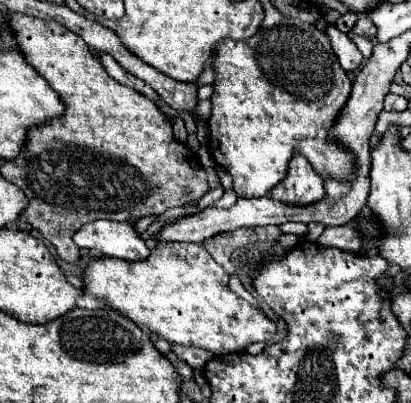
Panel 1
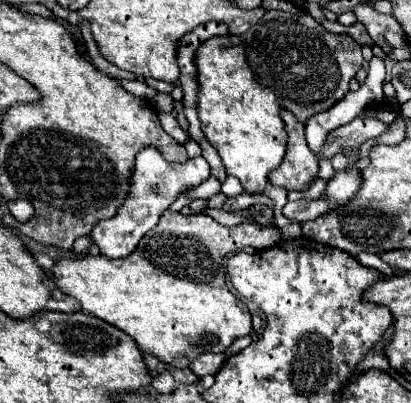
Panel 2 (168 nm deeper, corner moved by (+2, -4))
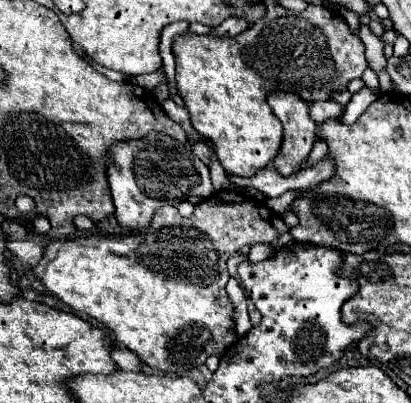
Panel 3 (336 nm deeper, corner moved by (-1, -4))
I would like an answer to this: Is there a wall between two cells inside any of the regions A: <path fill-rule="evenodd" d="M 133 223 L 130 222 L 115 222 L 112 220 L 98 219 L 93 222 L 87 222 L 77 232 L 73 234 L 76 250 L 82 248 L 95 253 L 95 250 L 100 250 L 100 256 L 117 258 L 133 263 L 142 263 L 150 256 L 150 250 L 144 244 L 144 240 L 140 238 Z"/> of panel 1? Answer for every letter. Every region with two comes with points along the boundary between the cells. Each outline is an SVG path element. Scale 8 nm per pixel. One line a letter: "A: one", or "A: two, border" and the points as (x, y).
A: one

